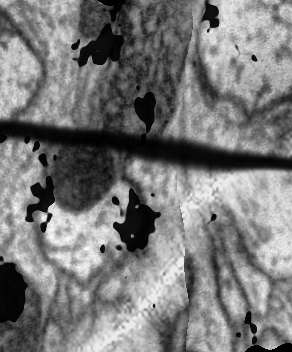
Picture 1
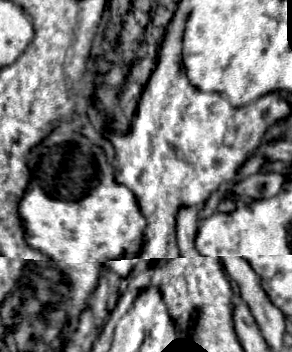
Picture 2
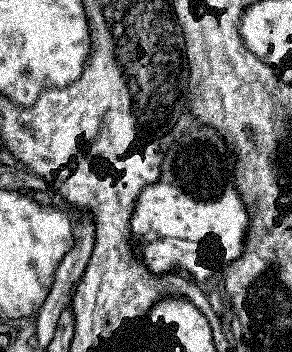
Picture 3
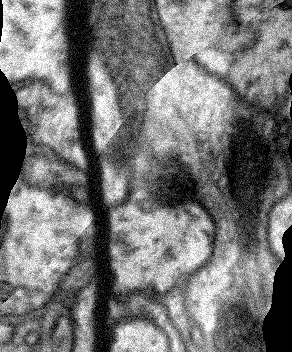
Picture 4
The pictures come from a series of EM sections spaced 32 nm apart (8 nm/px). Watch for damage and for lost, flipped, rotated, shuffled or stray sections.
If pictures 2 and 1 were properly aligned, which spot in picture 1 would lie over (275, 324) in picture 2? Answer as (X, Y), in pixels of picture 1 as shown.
(261, 286)

